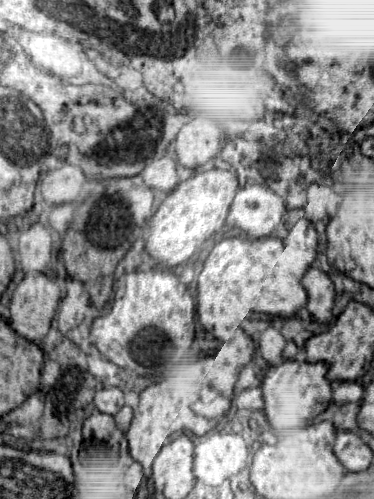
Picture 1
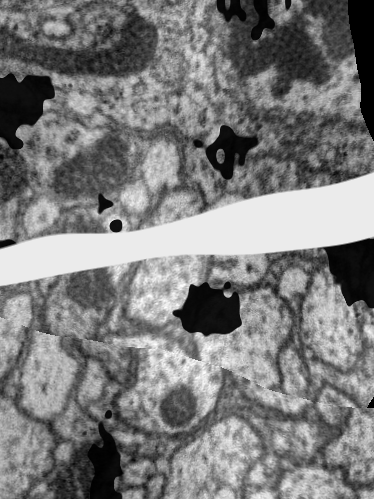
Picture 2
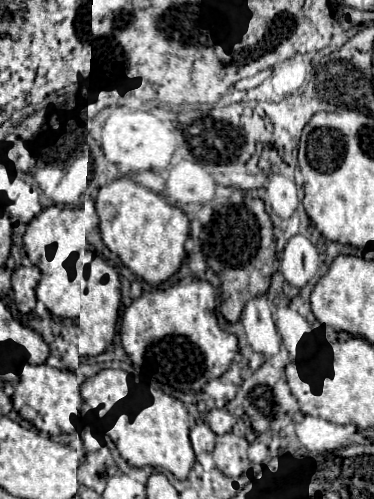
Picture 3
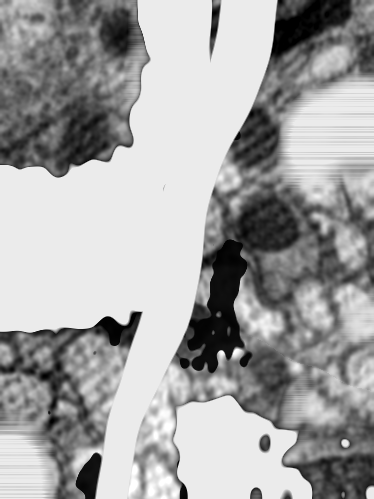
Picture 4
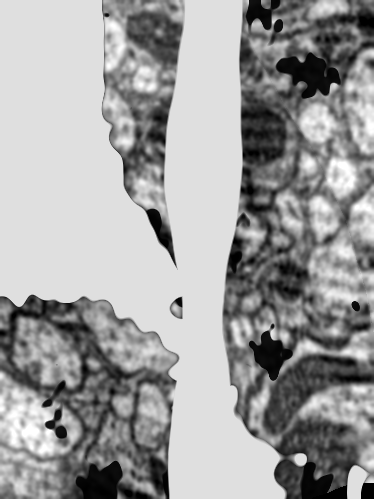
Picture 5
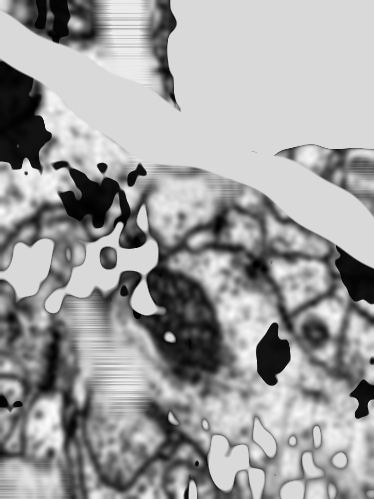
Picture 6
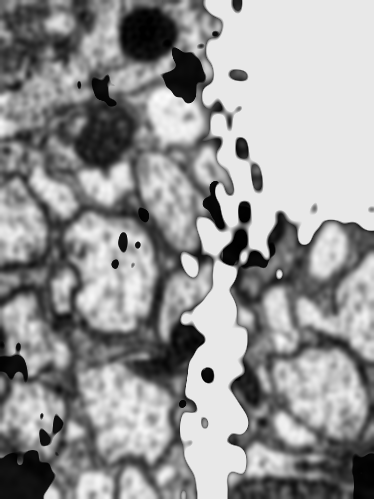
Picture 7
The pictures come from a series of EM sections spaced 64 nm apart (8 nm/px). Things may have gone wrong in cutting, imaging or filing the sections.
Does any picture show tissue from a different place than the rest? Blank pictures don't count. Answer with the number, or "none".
6

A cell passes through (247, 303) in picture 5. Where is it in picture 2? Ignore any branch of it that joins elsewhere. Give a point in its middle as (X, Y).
(137, 474)

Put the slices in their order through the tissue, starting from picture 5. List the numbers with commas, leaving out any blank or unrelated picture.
5, 3, 7, 4, 1, 2

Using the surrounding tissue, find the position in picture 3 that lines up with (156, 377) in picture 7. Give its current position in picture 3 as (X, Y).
(169, 393)

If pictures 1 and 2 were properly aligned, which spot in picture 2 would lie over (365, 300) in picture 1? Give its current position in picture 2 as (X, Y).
(339, 384)

